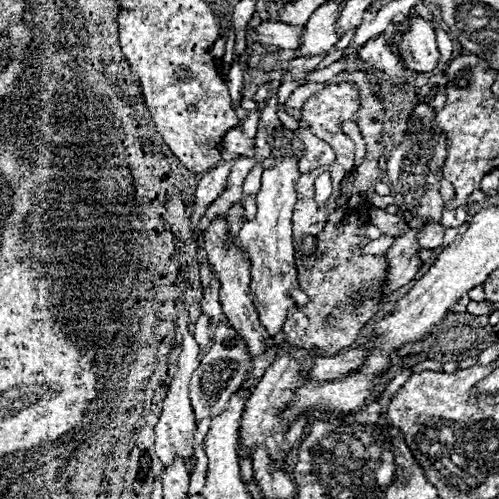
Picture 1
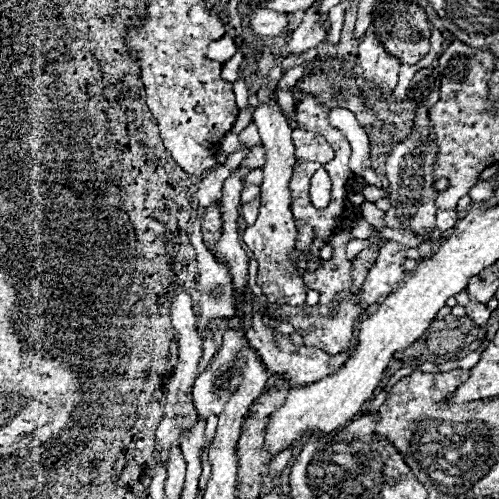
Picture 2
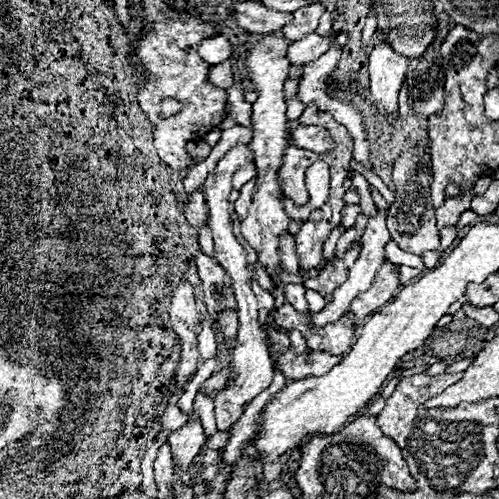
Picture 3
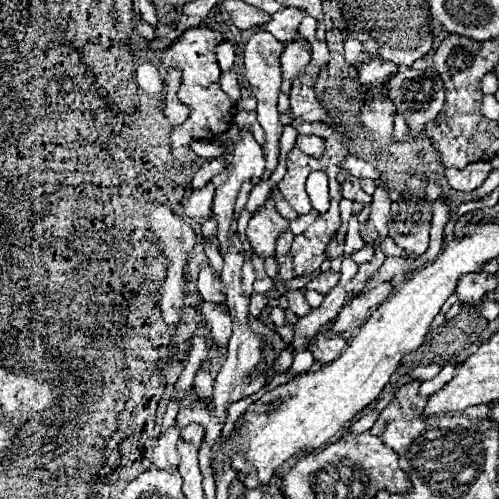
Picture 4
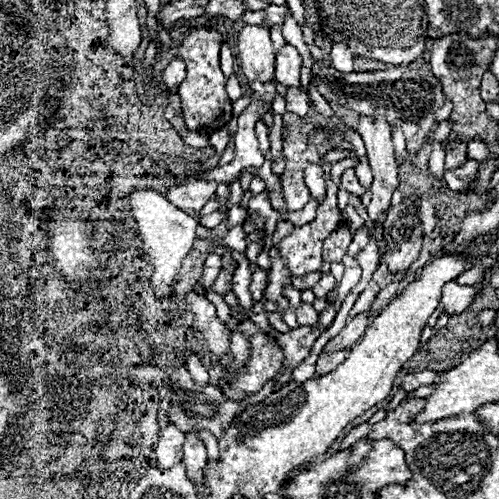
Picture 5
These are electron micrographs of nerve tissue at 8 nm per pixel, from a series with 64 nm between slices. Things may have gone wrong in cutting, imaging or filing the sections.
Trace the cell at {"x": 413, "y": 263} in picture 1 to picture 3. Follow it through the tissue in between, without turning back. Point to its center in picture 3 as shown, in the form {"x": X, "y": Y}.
{"x": 388, "y": 280}

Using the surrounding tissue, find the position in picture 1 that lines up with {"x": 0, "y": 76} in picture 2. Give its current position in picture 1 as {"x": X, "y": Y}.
{"x": 12, "y": 74}

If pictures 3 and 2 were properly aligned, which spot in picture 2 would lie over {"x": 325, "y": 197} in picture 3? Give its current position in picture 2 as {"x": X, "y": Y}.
{"x": 326, "y": 205}

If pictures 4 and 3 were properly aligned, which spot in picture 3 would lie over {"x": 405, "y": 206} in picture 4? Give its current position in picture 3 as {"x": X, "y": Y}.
{"x": 406, "y": 212}

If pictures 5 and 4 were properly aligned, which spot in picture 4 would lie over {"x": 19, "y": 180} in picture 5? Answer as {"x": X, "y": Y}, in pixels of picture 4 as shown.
{"x": 26, "y": 183}

